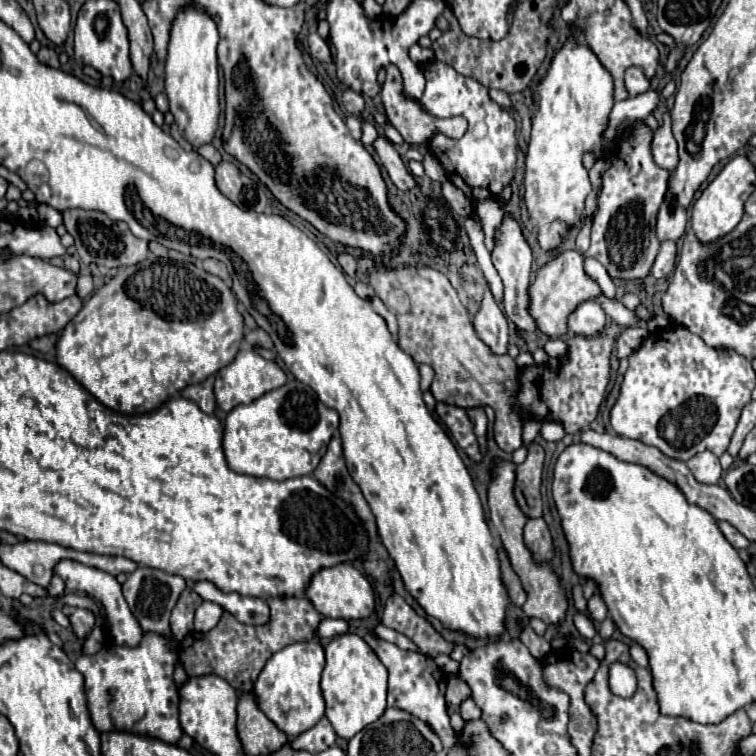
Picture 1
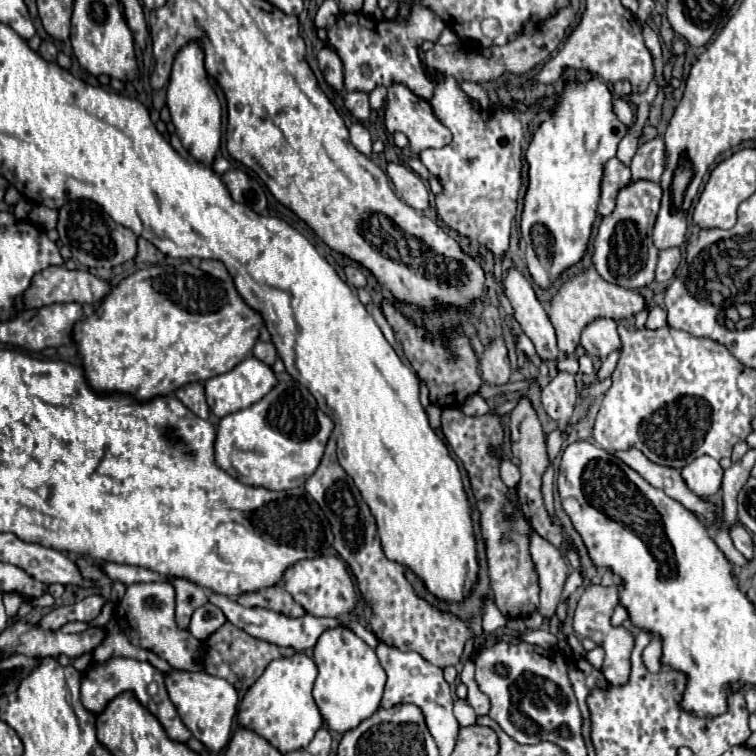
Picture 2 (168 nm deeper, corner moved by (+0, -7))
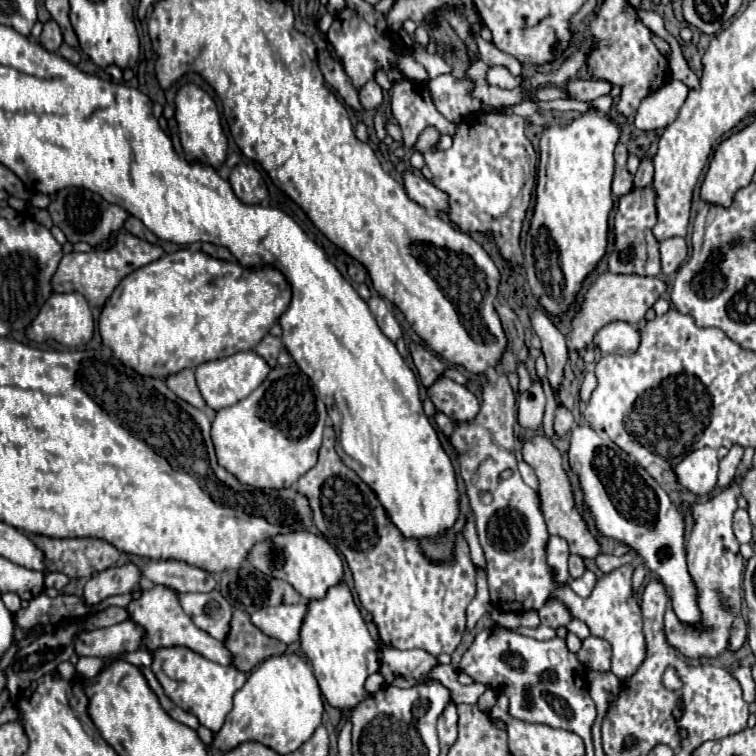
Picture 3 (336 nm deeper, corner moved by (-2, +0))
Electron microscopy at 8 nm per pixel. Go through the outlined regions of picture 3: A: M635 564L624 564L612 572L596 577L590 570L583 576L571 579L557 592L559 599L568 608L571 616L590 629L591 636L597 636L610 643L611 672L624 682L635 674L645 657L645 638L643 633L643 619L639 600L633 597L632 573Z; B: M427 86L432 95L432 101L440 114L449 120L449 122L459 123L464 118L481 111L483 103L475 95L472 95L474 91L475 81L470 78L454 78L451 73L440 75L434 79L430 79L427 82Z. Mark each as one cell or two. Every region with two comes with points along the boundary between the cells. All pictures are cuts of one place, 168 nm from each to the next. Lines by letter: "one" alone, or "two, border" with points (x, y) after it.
A: two, border (597, 578), (591, 591), (585, 597), (581, 597), (566, 585)
B: one

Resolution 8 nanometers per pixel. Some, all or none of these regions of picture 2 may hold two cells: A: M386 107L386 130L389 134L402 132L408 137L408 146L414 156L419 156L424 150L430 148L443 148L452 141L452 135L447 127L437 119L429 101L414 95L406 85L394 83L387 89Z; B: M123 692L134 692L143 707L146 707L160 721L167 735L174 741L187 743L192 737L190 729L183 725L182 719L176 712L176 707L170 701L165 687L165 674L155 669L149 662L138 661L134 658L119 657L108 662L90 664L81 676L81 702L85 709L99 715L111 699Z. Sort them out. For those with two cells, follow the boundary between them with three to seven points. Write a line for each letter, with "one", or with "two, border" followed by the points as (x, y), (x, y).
A: one
B: one

